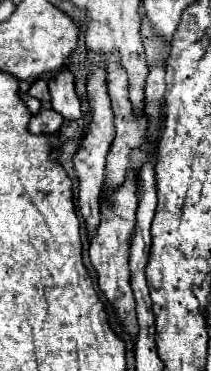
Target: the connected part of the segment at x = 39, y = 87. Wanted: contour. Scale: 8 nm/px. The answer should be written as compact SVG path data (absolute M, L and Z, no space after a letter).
M37 79L37 81L31 85L29 95L31 95L31 97L37 97L39 101L49 101L49 89L47 89L47 81Z

